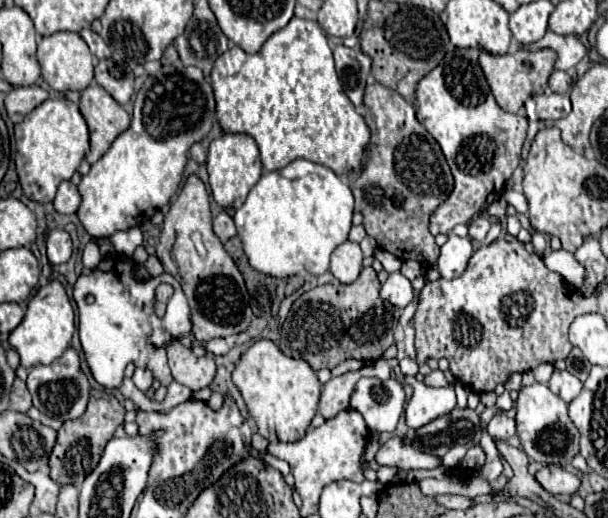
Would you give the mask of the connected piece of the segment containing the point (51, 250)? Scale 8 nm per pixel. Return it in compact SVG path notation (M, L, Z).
M53 230L51 236L47 236L47 258L49 262L55 264L63 264L71 258L73 254L73 244L71 238L65 230Z

